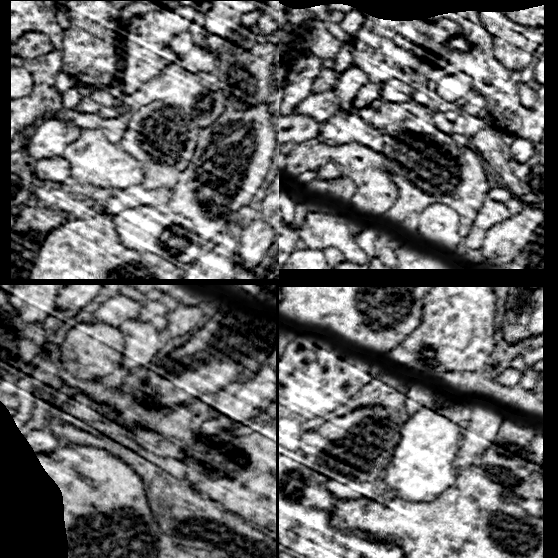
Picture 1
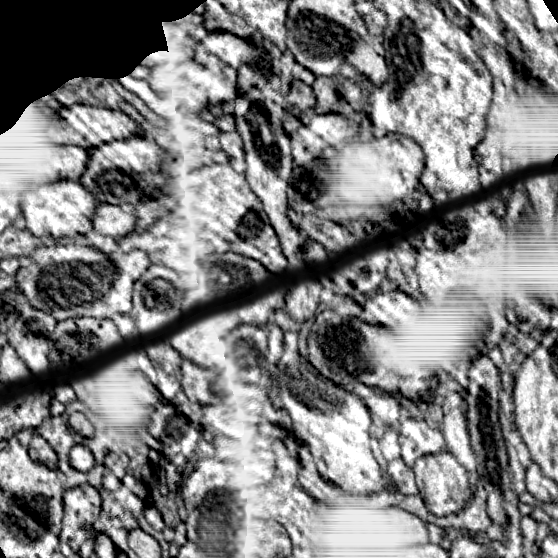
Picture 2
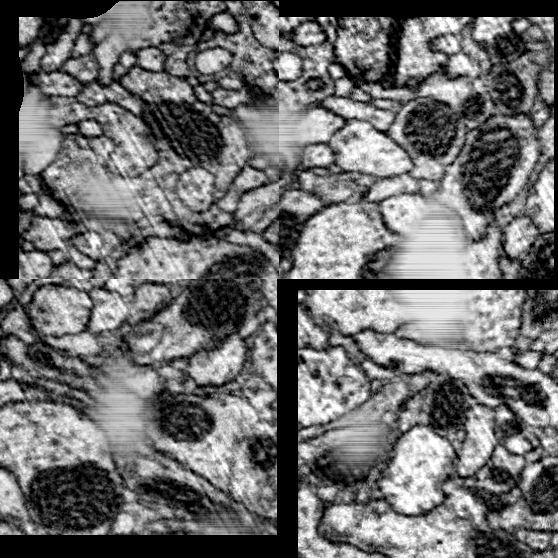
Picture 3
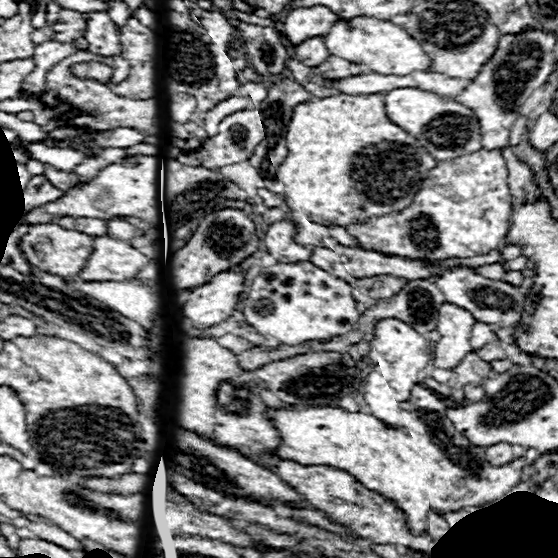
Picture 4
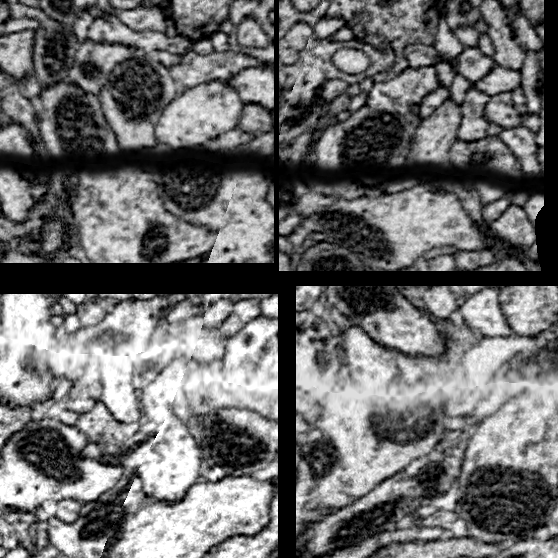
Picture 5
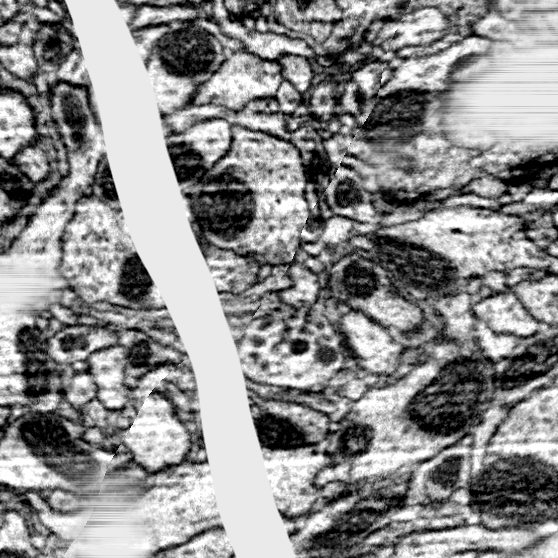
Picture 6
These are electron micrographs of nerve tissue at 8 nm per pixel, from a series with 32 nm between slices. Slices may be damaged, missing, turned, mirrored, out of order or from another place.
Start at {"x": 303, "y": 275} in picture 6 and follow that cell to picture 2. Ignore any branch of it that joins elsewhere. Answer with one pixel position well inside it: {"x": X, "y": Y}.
{"x": 304, "y": 301}

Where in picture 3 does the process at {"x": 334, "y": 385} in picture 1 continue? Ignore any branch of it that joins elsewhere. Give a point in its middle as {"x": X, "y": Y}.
{"x": 315, "y": 386}

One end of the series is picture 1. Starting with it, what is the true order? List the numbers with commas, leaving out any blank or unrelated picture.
1, 3, 2, 5, 4, 6

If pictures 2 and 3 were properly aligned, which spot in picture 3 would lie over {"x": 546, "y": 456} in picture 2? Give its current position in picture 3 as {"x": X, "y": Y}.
{"x": 27, "y": 412}

